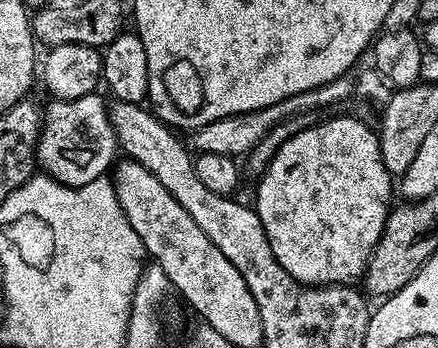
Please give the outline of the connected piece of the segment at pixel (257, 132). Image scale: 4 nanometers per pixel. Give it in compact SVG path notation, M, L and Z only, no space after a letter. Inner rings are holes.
M344 76L333 80L329 84L321 84L321 88L313 88L309 92L301 92L297 96L289 96L269 108L261 108L253 112L241 112L233 116L225 116L221 120L213 120L213 124L205 124L200 130L194 131L189 138L189 146L192 151L199 154L217 152L221 156L229 156L238 159L246 156L264 136L281 122L286 122L288 118L304 116L310 110L319 110L322 106L335 106L338 102L343 102L347 97L352 97L353 82L350 77Z

